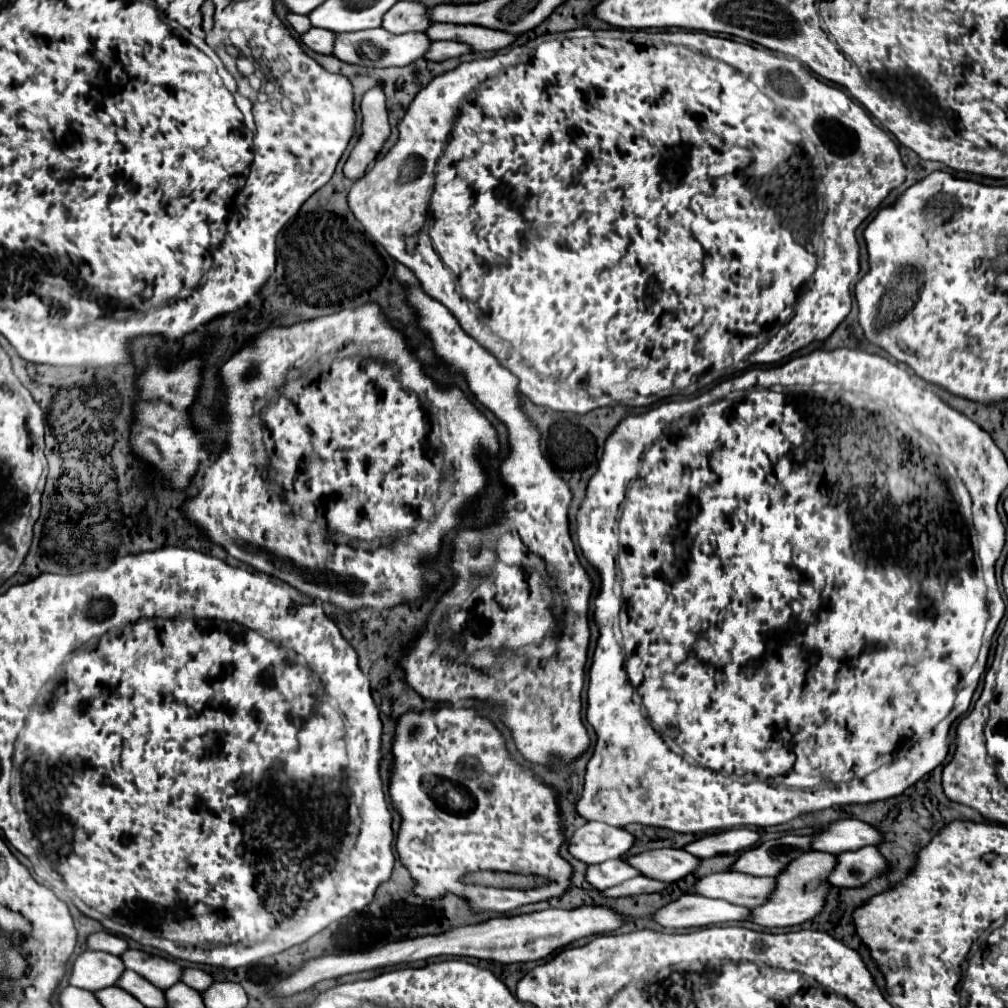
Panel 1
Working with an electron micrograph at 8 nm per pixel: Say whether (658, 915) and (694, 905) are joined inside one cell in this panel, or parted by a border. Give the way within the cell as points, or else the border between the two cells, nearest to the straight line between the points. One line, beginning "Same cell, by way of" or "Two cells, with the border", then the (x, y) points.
Same cell, by way of (692, 902)

